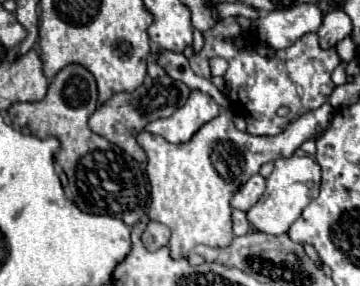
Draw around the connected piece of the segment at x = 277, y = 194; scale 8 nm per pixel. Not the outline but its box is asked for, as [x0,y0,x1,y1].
[246,150,320,234]

